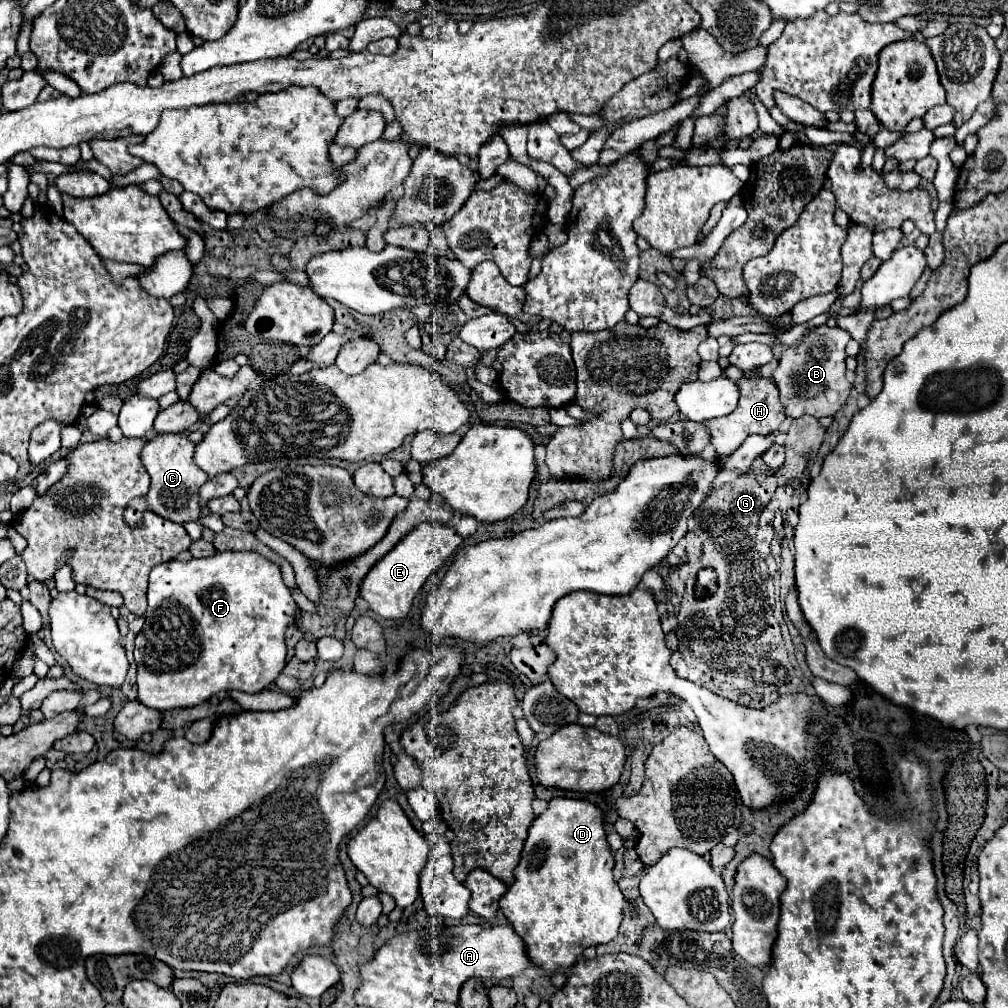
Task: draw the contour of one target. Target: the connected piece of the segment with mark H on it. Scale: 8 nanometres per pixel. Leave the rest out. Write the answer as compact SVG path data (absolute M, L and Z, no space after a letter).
M748 371L748 373L744 373L744 377L740 381L736 381L736 385L740 389L738 407L730 415L718 417L718 419L712 419L706 423L718 455L734 453L744 443L744 439L752 433L758 433L758 435L776 433L780 423L786 419L784 405L780 403L780 391L776 389L776 383L772 379L762 377L754 371Z

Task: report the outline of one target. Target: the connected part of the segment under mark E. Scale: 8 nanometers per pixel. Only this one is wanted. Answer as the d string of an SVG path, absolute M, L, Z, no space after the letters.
M430 521L420 523L408 535L404 535L400 543L394 549L390 549L366 573L366 577L360 583L360 597L368 601L374 613L386 619L406 617L424 581L448 561L448 557L460 547L460 543L462 543L462 537L454 531L454 527L442 525L442 523L430 523Z

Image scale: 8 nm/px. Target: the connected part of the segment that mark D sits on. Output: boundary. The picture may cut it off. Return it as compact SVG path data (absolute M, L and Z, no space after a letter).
M554 797L548 809L534 819L528 831L528 839L522 849L518 867L514 869L516 881L500 899L500 909L512 923L514 931L524 939L530 959L546 971L558 967L570 967L582 957L586 947L608 943L618 935L624 919L624 897L614 879L614 855L606 841L604 813L586 799Z

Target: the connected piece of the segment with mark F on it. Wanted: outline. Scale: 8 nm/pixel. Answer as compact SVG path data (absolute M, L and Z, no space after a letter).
M220 551L212 557L166 561L152 569L148 583L146 623L136 635L134 659L138 665L138 701L150 709L166 711L196 707L222 691L264 691L286 667L286 629L300 609L282 581L278 563L256 551Z

